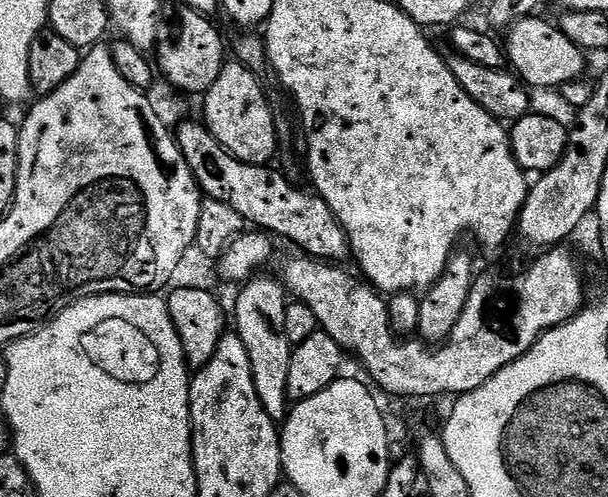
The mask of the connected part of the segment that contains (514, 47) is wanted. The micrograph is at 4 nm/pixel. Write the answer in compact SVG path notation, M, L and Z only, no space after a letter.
M541 16L524 18L507 31L506 62L529 87L553 86L559 88L576 78L584 78L585 51L580 50L560 30L559 25L547 22Z

